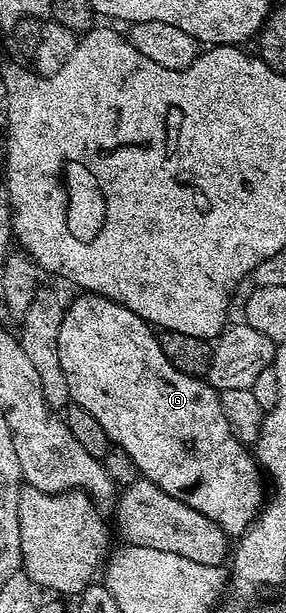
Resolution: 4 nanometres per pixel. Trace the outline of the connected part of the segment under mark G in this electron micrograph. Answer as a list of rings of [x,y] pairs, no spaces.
[[[83,292],[78,296],[80,298],[66,303],[61,320],[61,332],[57,336],[57,356],[61,356],[61,372],[65,372],[65,384],[69,384],[70,401],[74,405],[85,408],[85,412],[92,414],[101,424],[101,428],[105,428],[112,443],[118,449],[125,451],[129,460],[133,460],[133,464],[137,464],[140,475],[148,478],[153,484],[157,484],[157,488],[161,488],[161,492],[169,492],[169,496],[173,496],[173,500],[181,500],[181,504],[189,504],[189,508],[197,508],[197,512],[201,512],[201,516],[209,516],[209,520],[213,520],[213,524],[217,524],[228,536],[247,533],[247,529],[255,523],[260,510],[263,509],[265,478],[261,473],[259,463],[255,460],[254,453],[239,441],[239,437],[231,431],[229,420],[225,420],[225,412],[221,408],[219,399],[220,391],[213,389],[203,378],[194,378],[173,368],[173,364],[169,364],[165,352],[161,352],[158,333],[141,316],[129,312],[129,308],[100,294]]]

